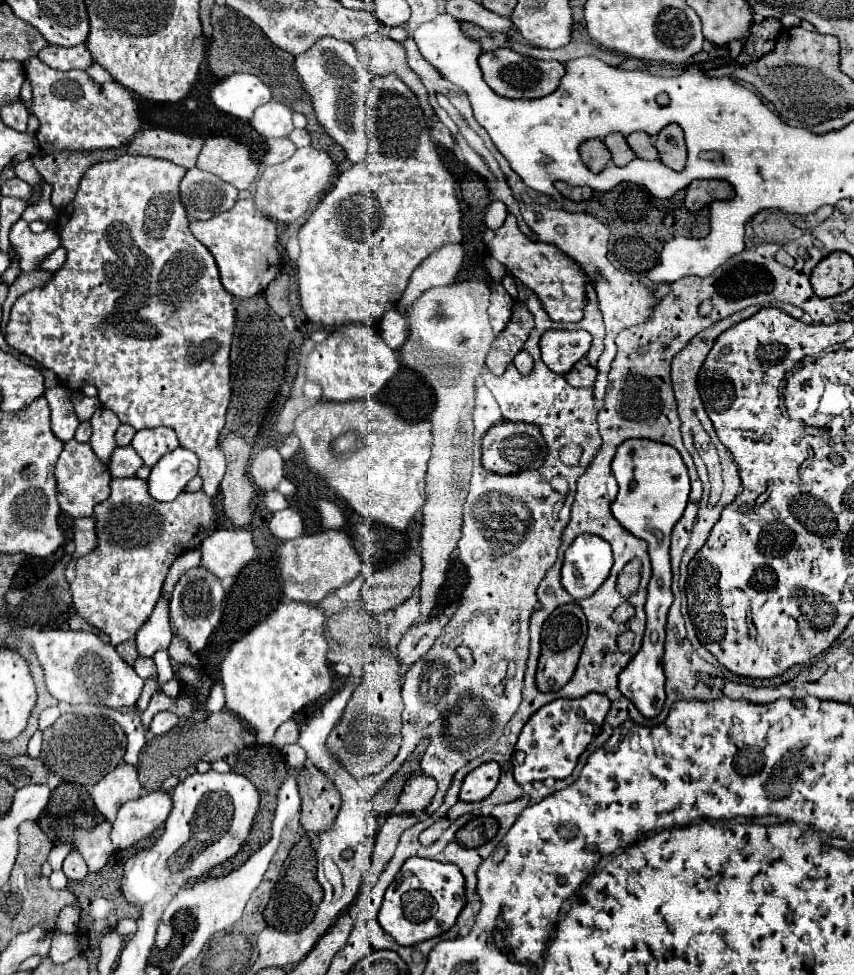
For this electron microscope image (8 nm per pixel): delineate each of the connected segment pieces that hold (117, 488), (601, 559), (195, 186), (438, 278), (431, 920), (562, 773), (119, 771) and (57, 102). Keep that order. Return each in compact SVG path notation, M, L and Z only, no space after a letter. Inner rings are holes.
M139 477L111 479L111 497L99 503L99 507L95 507L99 545L91 555L75 559L77 577L71 583L71 593L73 593L73 605L77 613L93 627L105 631L111 637L113 645L133 639L135 631L149 619L161 595L161 587L167 577L169 565L173 563L175 551L199 547L201 541L211 531L215 531L215 519L217 515L213 509L213 499L207 499L203 491L181 493L171 503L155 503L151 495L147 495L147 483L143 479Z
M579 535L565 551L561 583L575 601L593 595L613 567L611 545L597 535Z
M191 169L181 183L181 199L191 219L211 219L229 211L237 201L237 189L213 173Z
M445 243L435 253L431 253L411 275L409 285L399 301L401 307L411 307L411 303L427 289L437 285L449 285L461 271L465 249L461 243Z
M411 857L403 863L397 875L399 879L385 891L385 899L379 909L379 925L399 945L415 945L433 939L455 925L461 909L465 907L465 879L459 867L433 859Z
M555 699L549 705L543 705L523 727L517 751L525 753L523 763L513 765L513 775L519 785L545 781L545 779L565 779L577 765L579 755L595 737L595 725L591 725L585 717L579 717L579 699ZM571 731L571 735L569 735Z
M127 763L115 767L115 771L107 773L91 789L91 799L95 803L95 809L111 823L115 821L119 807L127 801L139 799L139 795L141 795L141 783L137 779L137 769L129 767Z
M37 57L27 61L27 75L31 77L33 97L31 97L31 115L39 119L37 141L39 147L45 151L107 151L127 145L139 133L139 109L137 99L133 97L131 89L107 81L103 85L95 83L85 71L57 71L41 63Z

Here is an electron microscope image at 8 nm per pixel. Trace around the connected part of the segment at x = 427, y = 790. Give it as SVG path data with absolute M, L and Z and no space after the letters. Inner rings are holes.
M425 773L411 775L399 795L399 809L405 813L423 811L431 803L433 795L437 791L437 781Z

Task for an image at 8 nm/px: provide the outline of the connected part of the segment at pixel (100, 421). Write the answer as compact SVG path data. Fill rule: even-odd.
M99 407L93 417L91 417L91 425L93 425L93 435L91 435L91 447L93 453L97 455L97 459L103 465L109 465L113 449L115 445L115 431L119 427L119 419L113 411L107 411L105 407Z

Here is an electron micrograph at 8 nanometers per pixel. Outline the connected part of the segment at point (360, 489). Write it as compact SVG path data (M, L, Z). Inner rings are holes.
M377 399L361 401L319 401L305 409L295 421L295 435L301 439L307 465L319 473L359 515L385 527L405 531L413 515L425 503L425 473L431 459L431 423L405 421L393 405ZM353 431L359 435L357 451L337 455L333 441Z

